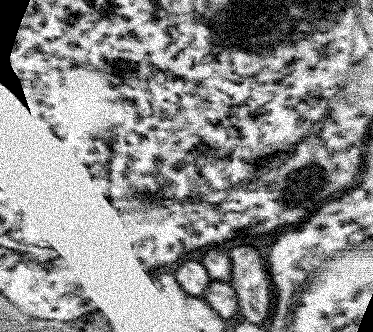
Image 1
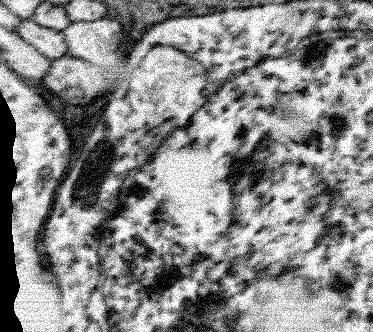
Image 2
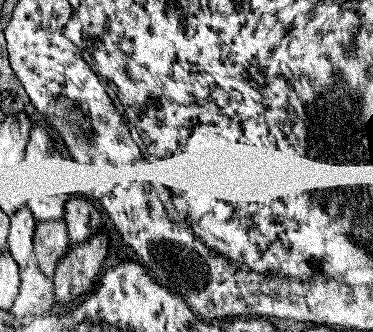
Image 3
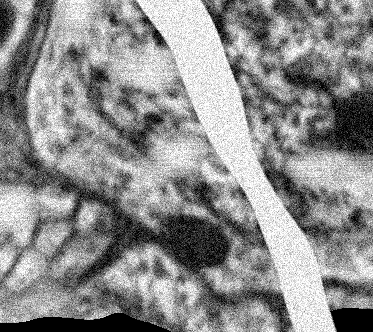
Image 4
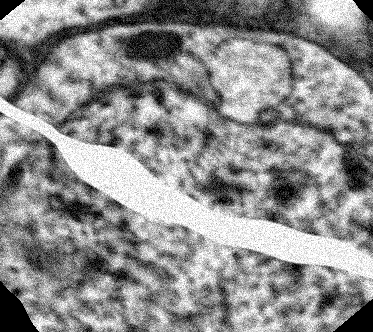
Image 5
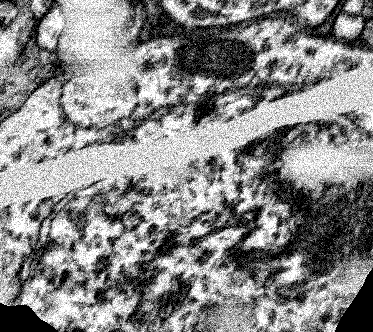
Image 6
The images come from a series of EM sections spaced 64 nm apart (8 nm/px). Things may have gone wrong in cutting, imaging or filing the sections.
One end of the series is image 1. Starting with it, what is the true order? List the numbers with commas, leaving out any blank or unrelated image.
1, 3, 4, 6, 2, 5

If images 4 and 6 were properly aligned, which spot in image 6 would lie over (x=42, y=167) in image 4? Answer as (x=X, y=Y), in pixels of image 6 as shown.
(x=53, y=81)

